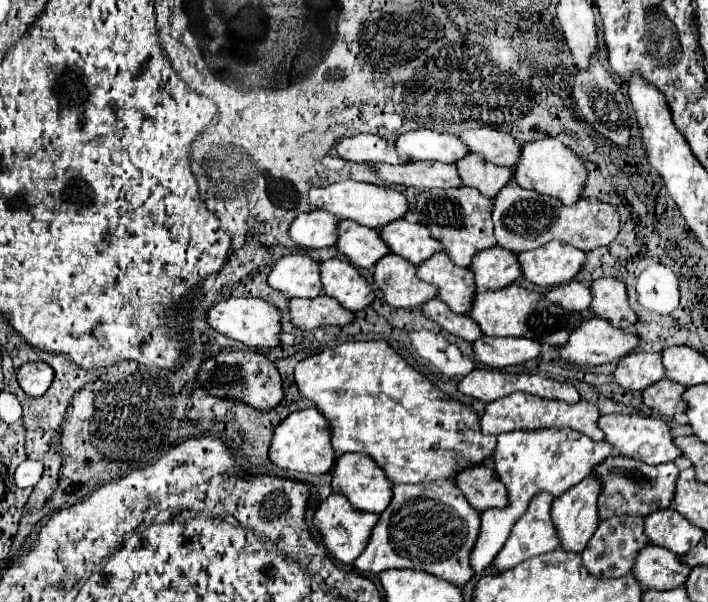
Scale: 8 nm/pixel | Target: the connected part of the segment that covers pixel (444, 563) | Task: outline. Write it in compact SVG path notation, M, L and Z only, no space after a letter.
M452 479L418 485L394 485L394 497L374 527L364 553L354 561L362 573L386 569L420 569L454 585L464 585L472 575L470 551L480 533L480 513L470 507Z

